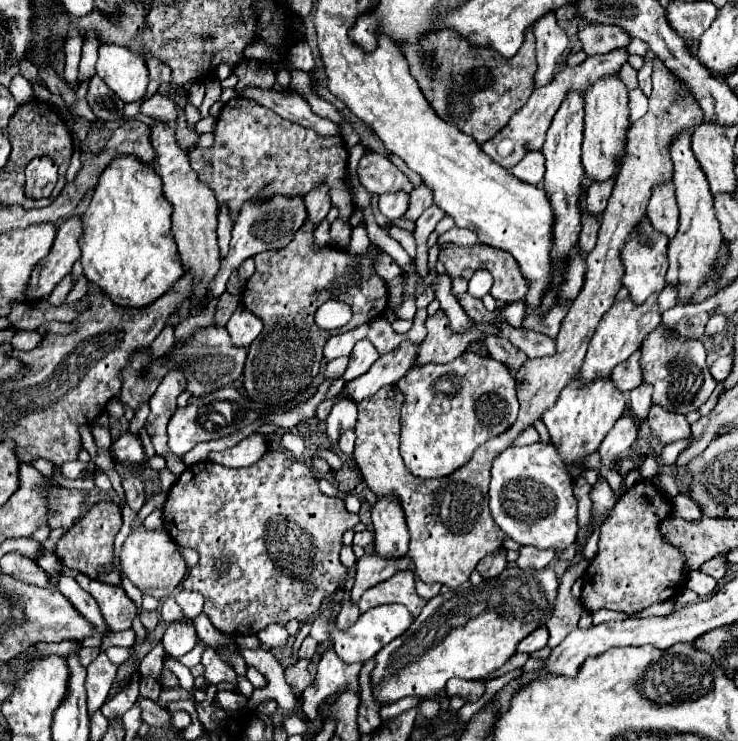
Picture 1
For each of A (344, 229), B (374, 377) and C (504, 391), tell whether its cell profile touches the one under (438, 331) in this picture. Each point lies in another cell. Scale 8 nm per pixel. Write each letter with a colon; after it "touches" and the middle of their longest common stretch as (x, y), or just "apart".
A: apart
B: touches (414, 356)
C: touches (443, 364)

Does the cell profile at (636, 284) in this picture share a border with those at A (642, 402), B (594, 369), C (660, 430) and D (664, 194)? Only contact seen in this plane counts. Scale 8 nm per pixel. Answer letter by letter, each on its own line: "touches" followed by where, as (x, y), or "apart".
A: apart
B: touches (644, 301)
C: apart
D: touches (657, 230)

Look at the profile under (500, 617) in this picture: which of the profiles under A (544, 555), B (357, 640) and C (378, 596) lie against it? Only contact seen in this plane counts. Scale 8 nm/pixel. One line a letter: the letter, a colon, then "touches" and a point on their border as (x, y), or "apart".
A: touches (529, 569)
B: touches (396, 637)
C: touches (422, 608)

